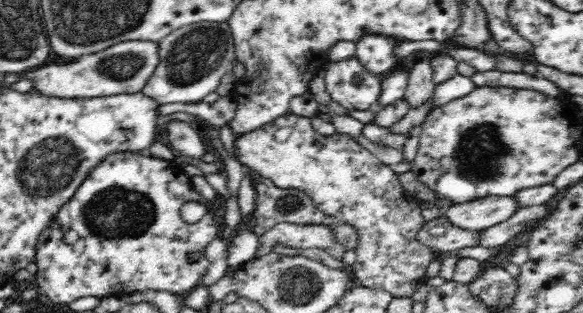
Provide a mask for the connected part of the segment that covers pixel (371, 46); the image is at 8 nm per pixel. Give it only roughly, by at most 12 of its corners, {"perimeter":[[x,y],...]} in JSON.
{"perimeter":[[366,34],[355,42],[355,55],[374,75],[398,64],[394,38]]}

